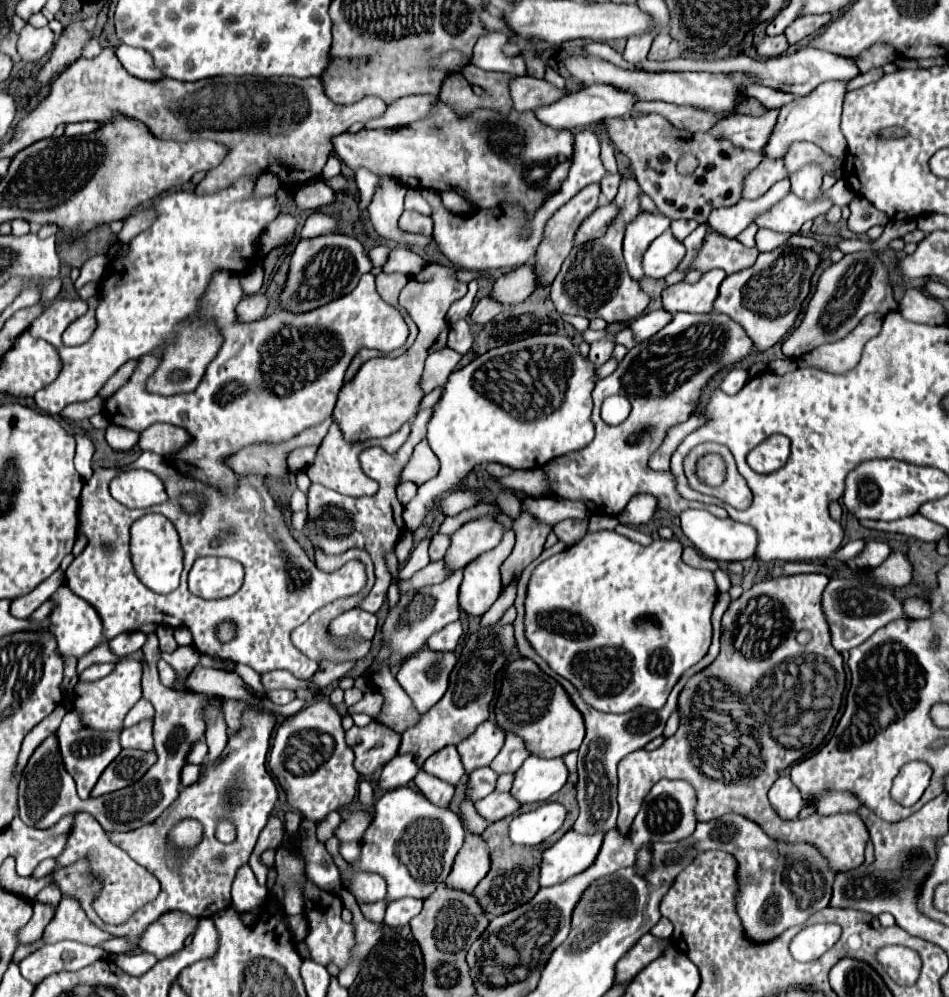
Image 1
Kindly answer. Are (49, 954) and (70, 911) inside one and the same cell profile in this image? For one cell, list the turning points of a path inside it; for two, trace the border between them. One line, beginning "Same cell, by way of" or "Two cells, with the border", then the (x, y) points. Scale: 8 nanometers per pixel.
Two cells, with the border (45, 944), (57, 943), (58, 941), (63, 940), (72, 940), (78, 941), (78, 943), (85, 943), (86, 945), (99, 946)

